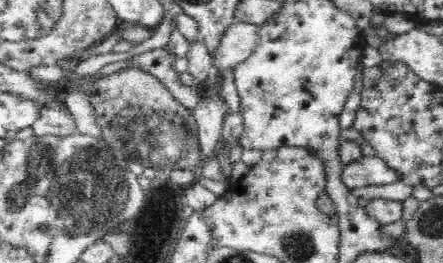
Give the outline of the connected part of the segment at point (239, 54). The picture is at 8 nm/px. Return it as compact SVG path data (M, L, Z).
M240 20L233 21L221 35L216 50L212 52L213 70L227 72L243 62L251 54L257 35L257 25Z

